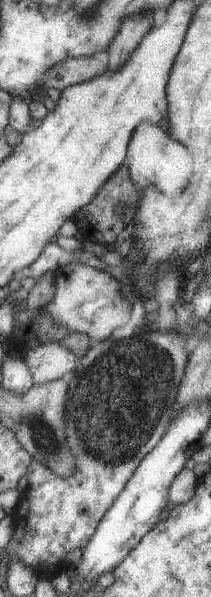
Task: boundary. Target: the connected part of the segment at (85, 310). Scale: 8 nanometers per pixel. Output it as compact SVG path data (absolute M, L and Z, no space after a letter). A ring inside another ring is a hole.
M81 262L59 265L53 271L55 290L53 298L44 305L57 324L63 324L68 333L83 333L97 341L109 339L111 330L119 329L129 320L132 302L127 302L121 294L121 283L114 279L106 269L97 270Z

